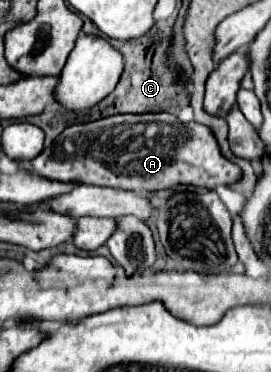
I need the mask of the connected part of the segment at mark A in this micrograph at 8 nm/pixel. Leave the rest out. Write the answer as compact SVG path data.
M170 112L114 114L114 116L100 118L98 122L72 124L40 156L36 156L30 162L18 162L18 166L60 182L78 180L82 184L122 188L122 190L132 190L138 194L150 194L156 190L174 188L176 184L194 184L198 188L214 190L216 186L232 186L242 178L240 166L222 156L218 140L208 126L198 122L184 124Z

